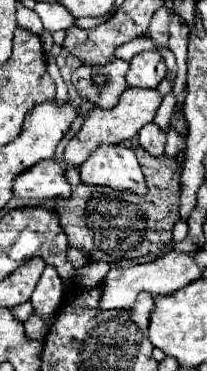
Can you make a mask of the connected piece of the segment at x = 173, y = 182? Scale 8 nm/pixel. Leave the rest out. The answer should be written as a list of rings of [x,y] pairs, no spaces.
[[[135,149],[137,159],[141,163],[141,169],[145,173],[145,181],[149,187],[149,193],[145,197],[137,197],[129,191],[113,191],[109,187],[97,187],[97,185],[77,185],[73,189],[73,195],[63,201],[55,201],[55,211],[59,213],[61,227],[67,233],[69,247],[81,249],[91,261],[119,261],[119,259],[137,259],[147,253],[159,253],[169,247],[173,239],[173,227],[179,221],[179,175],[175,173],[177,163],[171,157],[151,157],[145,149]]]

